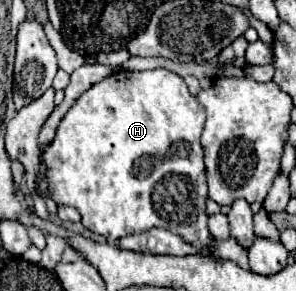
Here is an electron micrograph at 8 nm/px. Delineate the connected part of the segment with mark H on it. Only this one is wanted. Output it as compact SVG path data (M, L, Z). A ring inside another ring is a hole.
M163 67L151 71L117 71L95 83L75 101L59 123L53 143L41 153L41 163L51 173L51 199L75 207L81 213L81 223L89 231L103 235L109 243L151 227L165 227L179 233L187 243L209 245L211 233L205 213L207 183L199 143L203 125L205 109L177 73Z

